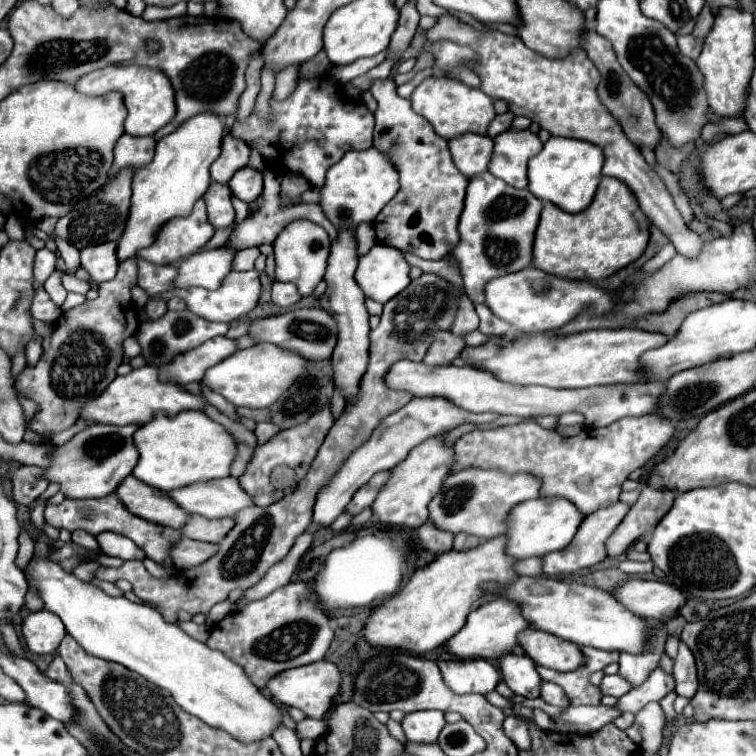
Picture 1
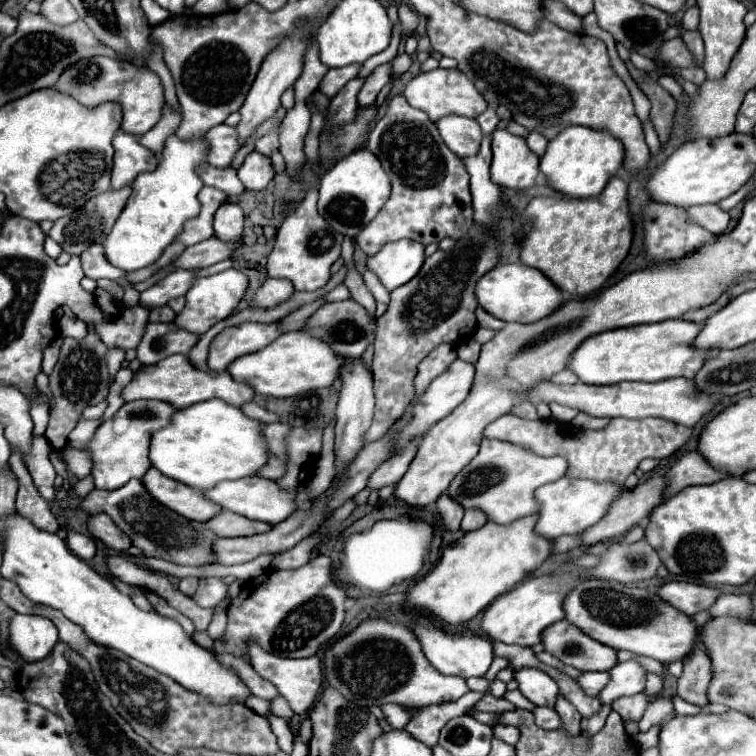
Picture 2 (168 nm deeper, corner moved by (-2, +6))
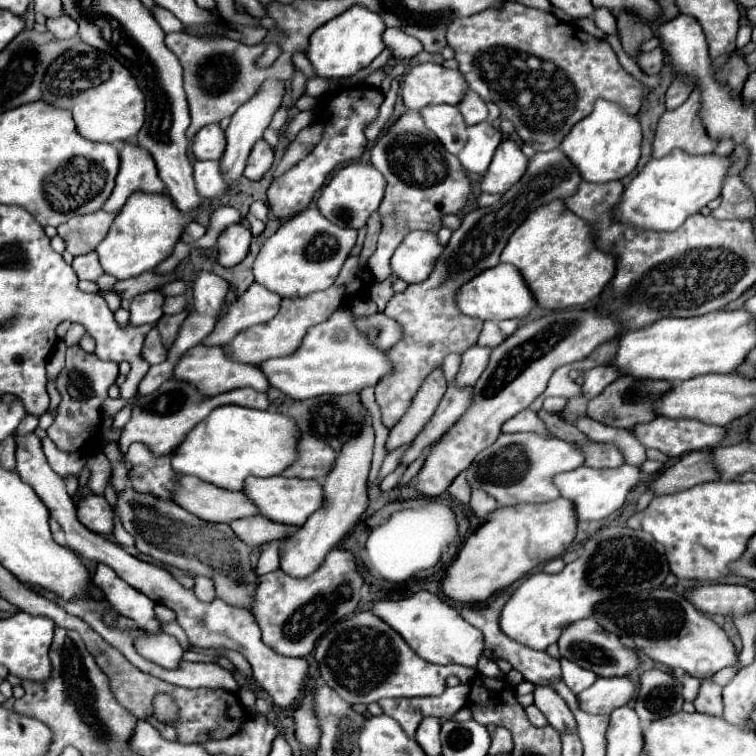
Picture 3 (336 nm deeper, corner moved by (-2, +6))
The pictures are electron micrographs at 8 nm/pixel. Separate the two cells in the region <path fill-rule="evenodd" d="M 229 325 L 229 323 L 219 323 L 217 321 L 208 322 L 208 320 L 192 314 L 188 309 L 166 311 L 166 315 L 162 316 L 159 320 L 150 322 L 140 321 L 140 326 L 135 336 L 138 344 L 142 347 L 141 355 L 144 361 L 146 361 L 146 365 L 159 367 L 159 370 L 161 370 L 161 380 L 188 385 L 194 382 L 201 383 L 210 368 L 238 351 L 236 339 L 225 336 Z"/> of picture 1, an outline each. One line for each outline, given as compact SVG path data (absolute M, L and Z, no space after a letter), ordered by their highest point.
M188 309L166 311L166 315L159 320L140 321L140 326L135 336L138 344L142 347L141 355L146 361L146 365L165 367L165 365L173 363L178 355L185 354L212 338L226 335L229 325L229 323L219 323L217 321L208 322L208 320L192 314Z
M217 336L185 354L178 355L173 363L159 367L161 380L181 385L201 383L207 371L238 351L236 339Z

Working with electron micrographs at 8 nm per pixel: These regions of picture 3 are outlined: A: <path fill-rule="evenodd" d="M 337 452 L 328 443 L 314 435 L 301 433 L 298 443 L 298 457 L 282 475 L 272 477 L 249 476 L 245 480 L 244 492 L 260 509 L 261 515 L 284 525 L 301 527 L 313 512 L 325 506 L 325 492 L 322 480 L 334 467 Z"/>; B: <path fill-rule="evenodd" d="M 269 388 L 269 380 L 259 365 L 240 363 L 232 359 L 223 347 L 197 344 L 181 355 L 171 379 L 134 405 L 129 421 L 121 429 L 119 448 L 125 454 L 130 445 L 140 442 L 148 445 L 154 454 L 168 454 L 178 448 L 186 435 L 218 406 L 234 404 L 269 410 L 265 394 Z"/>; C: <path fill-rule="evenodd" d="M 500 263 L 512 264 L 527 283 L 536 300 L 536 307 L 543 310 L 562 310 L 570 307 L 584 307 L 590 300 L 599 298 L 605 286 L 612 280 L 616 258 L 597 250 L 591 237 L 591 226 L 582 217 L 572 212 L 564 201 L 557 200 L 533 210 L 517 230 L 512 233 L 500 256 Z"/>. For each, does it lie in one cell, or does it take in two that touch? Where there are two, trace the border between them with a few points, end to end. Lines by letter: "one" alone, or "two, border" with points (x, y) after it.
A: two, border (281, 475), (318, 478), (321, 480)
B: two, border (172, 377), (189, 381), (204, 396), (215, 396), (244, 386), (265, 392)
C: one

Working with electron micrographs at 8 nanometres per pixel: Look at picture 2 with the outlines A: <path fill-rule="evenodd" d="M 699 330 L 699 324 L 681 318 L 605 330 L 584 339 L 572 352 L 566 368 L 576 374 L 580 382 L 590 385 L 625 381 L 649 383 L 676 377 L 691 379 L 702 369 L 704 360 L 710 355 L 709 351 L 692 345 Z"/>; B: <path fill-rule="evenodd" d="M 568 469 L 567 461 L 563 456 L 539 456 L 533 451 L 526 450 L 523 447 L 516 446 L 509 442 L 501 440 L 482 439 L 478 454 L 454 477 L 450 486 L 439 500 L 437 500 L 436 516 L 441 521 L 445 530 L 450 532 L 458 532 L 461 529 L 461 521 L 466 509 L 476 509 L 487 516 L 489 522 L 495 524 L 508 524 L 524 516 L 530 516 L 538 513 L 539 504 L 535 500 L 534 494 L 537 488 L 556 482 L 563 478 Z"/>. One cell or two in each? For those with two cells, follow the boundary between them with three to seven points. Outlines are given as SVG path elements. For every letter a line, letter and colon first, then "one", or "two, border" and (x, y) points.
A: one
B: two, border (445, 492), (455, 501), (465, 510)

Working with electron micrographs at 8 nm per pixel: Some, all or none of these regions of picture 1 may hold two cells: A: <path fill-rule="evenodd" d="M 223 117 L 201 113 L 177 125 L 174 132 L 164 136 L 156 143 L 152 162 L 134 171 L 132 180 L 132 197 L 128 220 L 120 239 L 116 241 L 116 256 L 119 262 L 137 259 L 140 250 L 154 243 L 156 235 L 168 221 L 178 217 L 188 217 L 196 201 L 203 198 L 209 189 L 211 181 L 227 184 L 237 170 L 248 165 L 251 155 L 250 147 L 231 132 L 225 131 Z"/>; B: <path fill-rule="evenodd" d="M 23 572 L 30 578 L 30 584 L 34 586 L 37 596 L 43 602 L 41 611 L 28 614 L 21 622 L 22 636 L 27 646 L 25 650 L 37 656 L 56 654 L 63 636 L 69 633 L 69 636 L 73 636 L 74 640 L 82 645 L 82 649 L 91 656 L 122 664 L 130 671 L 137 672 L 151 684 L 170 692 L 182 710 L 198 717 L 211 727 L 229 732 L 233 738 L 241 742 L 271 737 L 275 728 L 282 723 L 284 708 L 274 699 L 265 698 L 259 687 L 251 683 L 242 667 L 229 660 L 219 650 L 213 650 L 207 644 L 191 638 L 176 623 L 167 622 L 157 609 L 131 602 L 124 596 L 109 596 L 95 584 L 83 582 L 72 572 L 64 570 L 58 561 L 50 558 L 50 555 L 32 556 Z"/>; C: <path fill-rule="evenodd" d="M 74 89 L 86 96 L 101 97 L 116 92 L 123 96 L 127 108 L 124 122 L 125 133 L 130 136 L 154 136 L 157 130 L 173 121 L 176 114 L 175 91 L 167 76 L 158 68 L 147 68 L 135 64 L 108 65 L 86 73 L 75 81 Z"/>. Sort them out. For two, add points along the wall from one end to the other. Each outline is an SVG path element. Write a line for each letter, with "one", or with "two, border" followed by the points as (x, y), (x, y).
A: two, border (227, 132), (221, 138), (219, 154), (209, 166), (211, 180)
B: two, border (42, 609), (53, 612), (67, 632)
C: one

